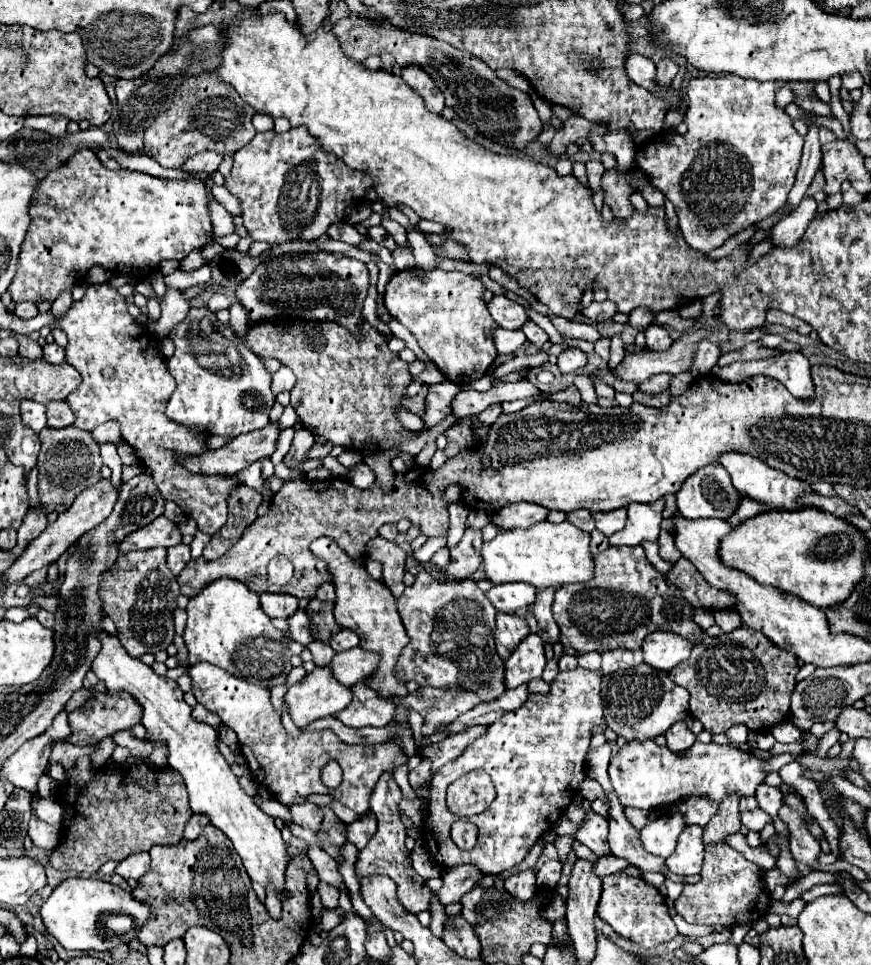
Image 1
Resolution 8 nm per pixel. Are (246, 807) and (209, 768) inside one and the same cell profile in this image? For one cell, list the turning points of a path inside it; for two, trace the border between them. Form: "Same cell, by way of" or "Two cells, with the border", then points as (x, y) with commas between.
Same cell, by way of (229, 788)

